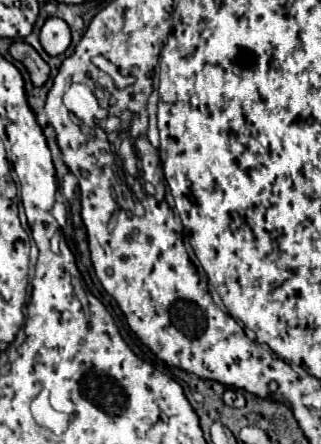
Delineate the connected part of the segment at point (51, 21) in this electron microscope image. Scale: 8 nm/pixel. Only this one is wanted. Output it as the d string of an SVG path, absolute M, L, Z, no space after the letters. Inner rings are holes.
M47 18L47 22L41 28L39 40L49 56L63 54L71 44L71 32L67 22L61 18Z

